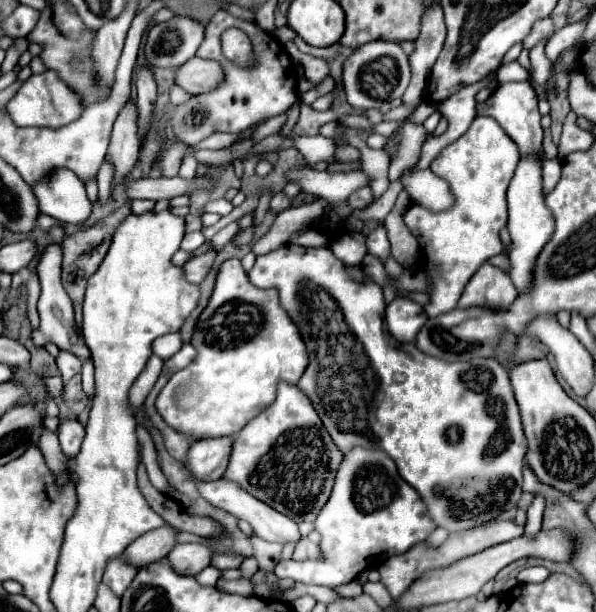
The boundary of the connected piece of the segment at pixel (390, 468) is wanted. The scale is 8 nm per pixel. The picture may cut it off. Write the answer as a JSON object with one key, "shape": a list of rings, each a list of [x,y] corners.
{"shape":[[[354,447],[344,457],[332,495],[314,523],[322,535],[320,549],[324,559],[280,561],[274,571],[278,577],[332,589],[354,581],[366,567],[378,567],[390,555],[406,553],[412,545],[426,541],[436,529],[420,495],[398,475],[396,463],[388,455],[382,455],[382,451],[366,451],[362,447]]]}

